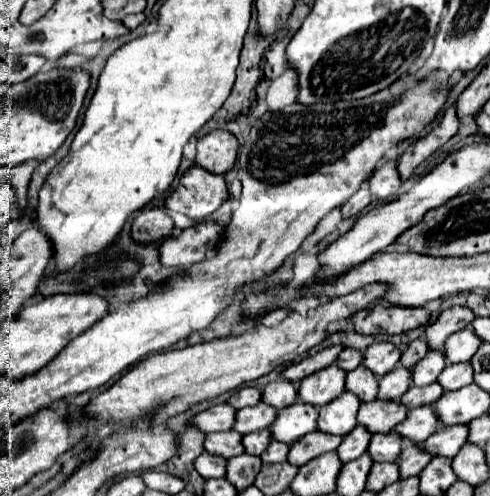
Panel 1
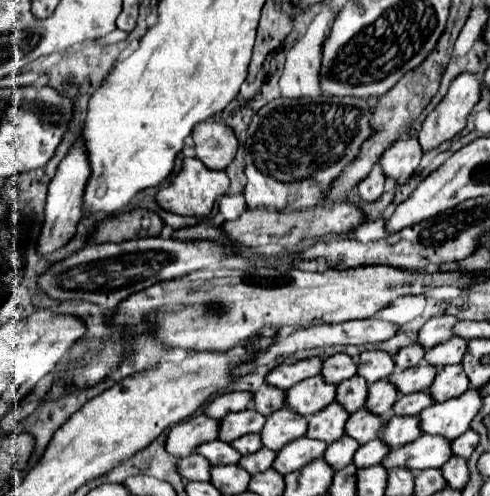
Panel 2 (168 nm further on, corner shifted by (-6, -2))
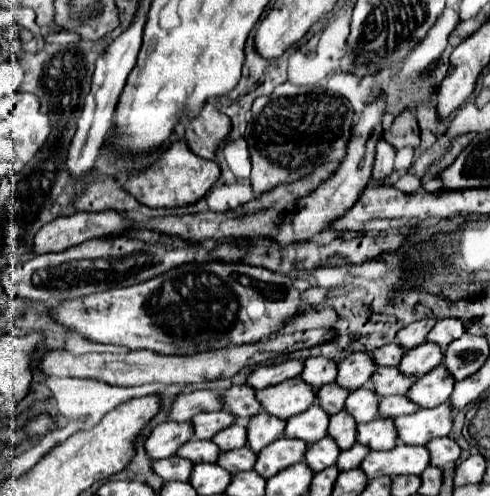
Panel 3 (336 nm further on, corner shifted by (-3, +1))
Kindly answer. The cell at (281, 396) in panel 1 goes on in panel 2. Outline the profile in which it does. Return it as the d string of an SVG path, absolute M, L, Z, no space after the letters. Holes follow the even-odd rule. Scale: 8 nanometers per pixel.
M262 384L260 390L252 394L252 408L256 412L260 412L262 416L270 416L272 412L282 408L282 396L284 396L284 392L280 388Z

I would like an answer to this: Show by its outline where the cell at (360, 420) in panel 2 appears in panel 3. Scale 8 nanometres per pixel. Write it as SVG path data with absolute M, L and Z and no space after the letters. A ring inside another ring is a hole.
M339 411L329 419L329 435L337 441L341 449L349 449L355 443L355 437L357 437L355 429L357 429L357 423L347 411Z

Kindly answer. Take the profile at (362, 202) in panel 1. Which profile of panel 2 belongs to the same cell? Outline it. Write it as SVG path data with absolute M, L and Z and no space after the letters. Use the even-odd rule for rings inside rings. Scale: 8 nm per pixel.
M376 164L372 168L372 172L358 184L358 192L366 202L374 202L382 196L384 192L384 182L386 182L386 174L382 170L380 164Z

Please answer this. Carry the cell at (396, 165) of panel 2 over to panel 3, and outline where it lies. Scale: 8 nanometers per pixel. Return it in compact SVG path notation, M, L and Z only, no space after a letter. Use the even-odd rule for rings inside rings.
M409 111L401 113L401 115L393 121L391 129L387 129L387 131L383 133L383 139L385 139L391 147L395 147L395 149L403 149L403 147L413 147L413 149L417 149L417 147L419 147L419 127L417 127L413 115L411 115Z

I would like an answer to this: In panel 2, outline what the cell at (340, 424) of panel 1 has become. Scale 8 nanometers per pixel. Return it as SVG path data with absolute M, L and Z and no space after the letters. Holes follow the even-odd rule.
M328 404L326 408L322 408L320 412L312 414L308 420L308 438L316 438L316 440L324 440L324 442L334 442L342 438L342 424L346 424L346 412L342 412L342 408L338 408L338 404Z

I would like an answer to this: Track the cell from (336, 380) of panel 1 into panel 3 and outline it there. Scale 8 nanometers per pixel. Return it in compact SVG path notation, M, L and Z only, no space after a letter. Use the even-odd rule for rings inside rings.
M295 377L257 391L257 399L267 413L279 419L289 419L303 413L315 401L315 389L311 389L301 377Z

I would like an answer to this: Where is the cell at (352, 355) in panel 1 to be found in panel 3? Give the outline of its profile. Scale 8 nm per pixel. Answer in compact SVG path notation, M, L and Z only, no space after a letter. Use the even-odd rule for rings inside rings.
M309 357L305 359L305 369L301 373L303 381L319 389L321 385L333 383L337 377L337 363L327 357Z

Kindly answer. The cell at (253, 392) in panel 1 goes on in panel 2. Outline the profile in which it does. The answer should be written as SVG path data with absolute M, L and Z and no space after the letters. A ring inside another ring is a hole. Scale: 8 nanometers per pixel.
M234 390L234 392L220 394L220 396L216 396L212 402L208 402L208 404L204 406L204 414L206 414L208 418L220 420L222 416L226 416L226 414L230 414L230 412L246 410L248 404L250 404L250 392Z

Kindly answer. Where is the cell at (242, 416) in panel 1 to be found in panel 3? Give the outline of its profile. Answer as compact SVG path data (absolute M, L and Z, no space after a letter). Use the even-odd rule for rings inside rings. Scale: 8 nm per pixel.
M221 409L213 413L199 413L191 423L195 427L197 439L211 439L215 433L219 433L219 429L231 427L235 423L235 417L231 417L231 413Z

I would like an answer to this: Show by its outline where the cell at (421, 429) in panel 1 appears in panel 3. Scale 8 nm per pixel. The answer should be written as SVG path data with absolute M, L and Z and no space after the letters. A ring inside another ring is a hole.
M377 417L369 423L357 425L357 441L369 449L391 449L397 445L399 435L395 433L395 419Z

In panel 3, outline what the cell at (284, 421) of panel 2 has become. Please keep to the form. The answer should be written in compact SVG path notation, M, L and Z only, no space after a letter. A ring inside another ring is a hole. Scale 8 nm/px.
M263 411L257 413L247 427L249 447L255 453L259 453L263 447L267 447L269 443L283 437L285 425L287 425L287 421L279 421L279 417L271 417L269 413L263 413Z

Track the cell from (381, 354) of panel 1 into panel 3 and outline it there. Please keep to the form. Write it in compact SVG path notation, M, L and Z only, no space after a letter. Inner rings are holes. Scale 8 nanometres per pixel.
M351 353L339 363L337 383L345 389L359 389L369 383L371 373L375 373L375 359L369 353Z

